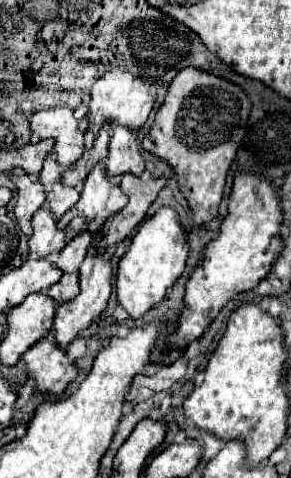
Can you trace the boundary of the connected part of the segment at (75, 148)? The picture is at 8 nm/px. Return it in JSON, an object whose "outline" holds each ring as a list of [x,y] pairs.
{"outline":[[[68,107],[34,113],[30,117],[30,129],[36,139],[54,139],[56,161],[62,167],[70,167],[84,153],[84,133]]]}

